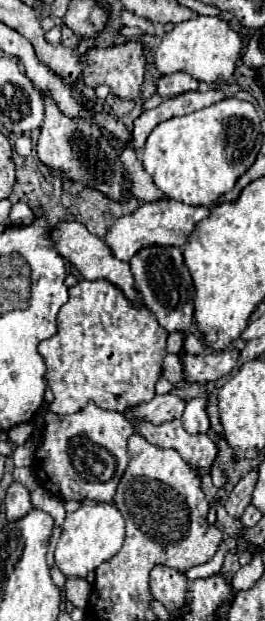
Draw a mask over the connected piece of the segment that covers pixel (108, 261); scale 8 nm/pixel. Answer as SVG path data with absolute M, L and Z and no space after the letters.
M59 221L59 223L55 225L55 229L51 231L51 239L53 239L53 245L55 245L57 253L59 253L63 259L71 261L71 263L79 269L79 273L81 273L85 279L93 281L93 279L101 279L101 277L103 277L103 279L111 281L113 285L117 285L117 287L127 295L127 299L131 299L135 305L143 305L143 303L139 301L137 289L133 287L133 275L131 275L129 263L119 261L119 259L107 249L105 241L99 239L97 235L91 235L91 233L85 229L83 223L79 223L79 221Z

